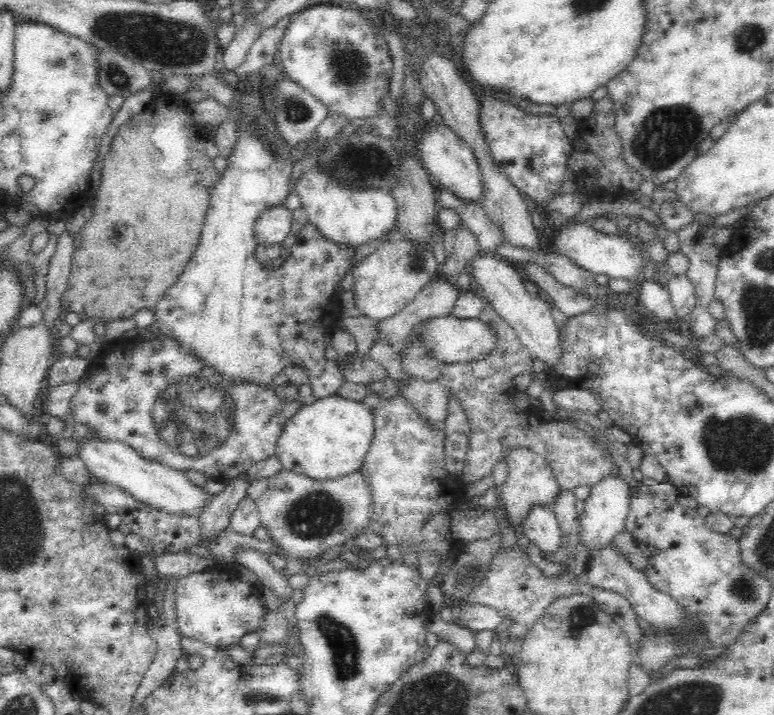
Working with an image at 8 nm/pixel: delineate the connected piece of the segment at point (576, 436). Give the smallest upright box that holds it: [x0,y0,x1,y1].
[437,301,614,489]

